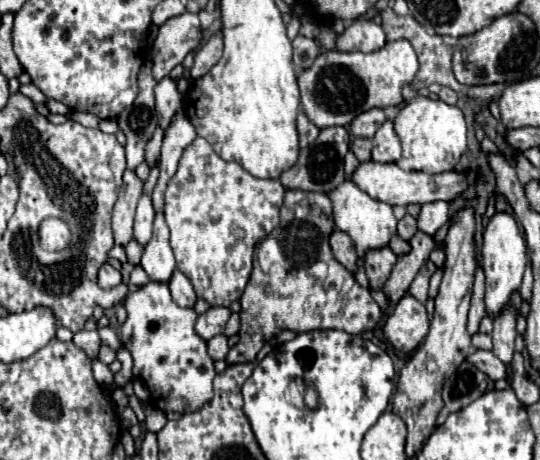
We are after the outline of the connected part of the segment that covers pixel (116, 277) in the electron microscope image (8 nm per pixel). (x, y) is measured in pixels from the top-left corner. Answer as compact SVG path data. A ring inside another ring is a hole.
M104 264L102 268L100 268L100 274L98 274L98 284L102 286L102 288L114 288L114 286L118 286L122 282L122 274L116 270L116 268L112 268L110 264Z

